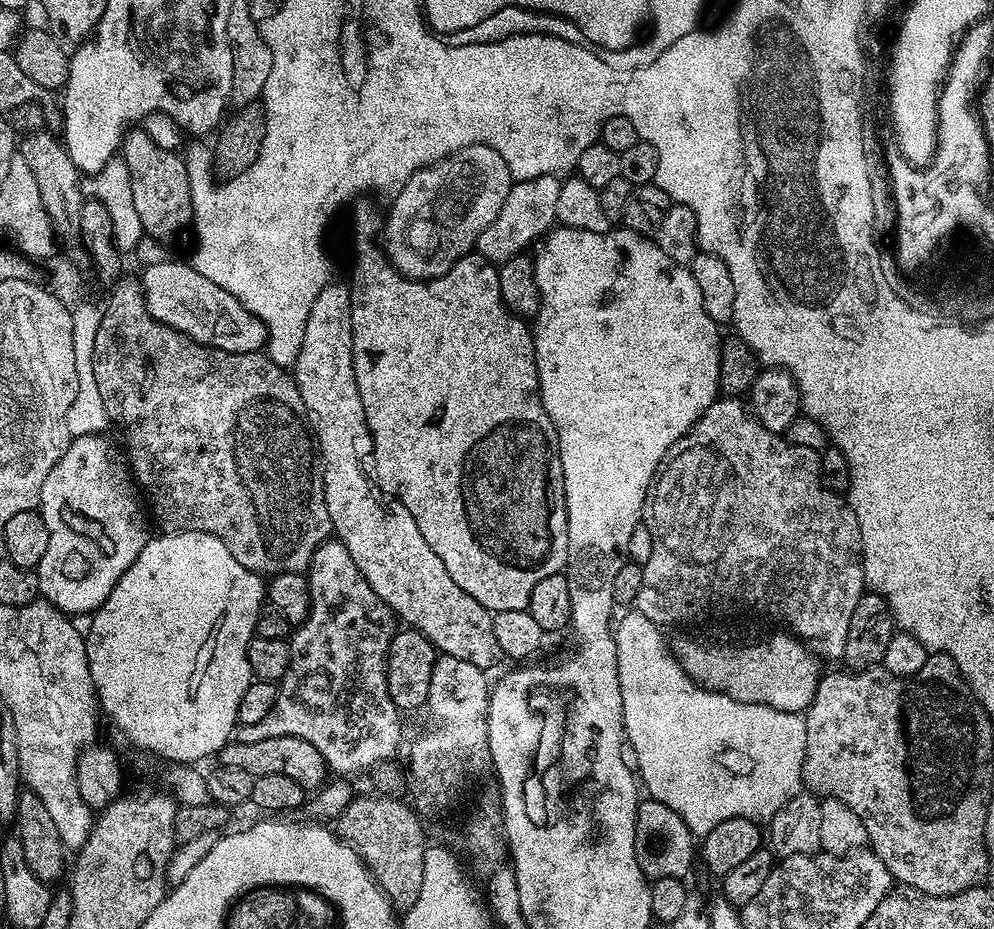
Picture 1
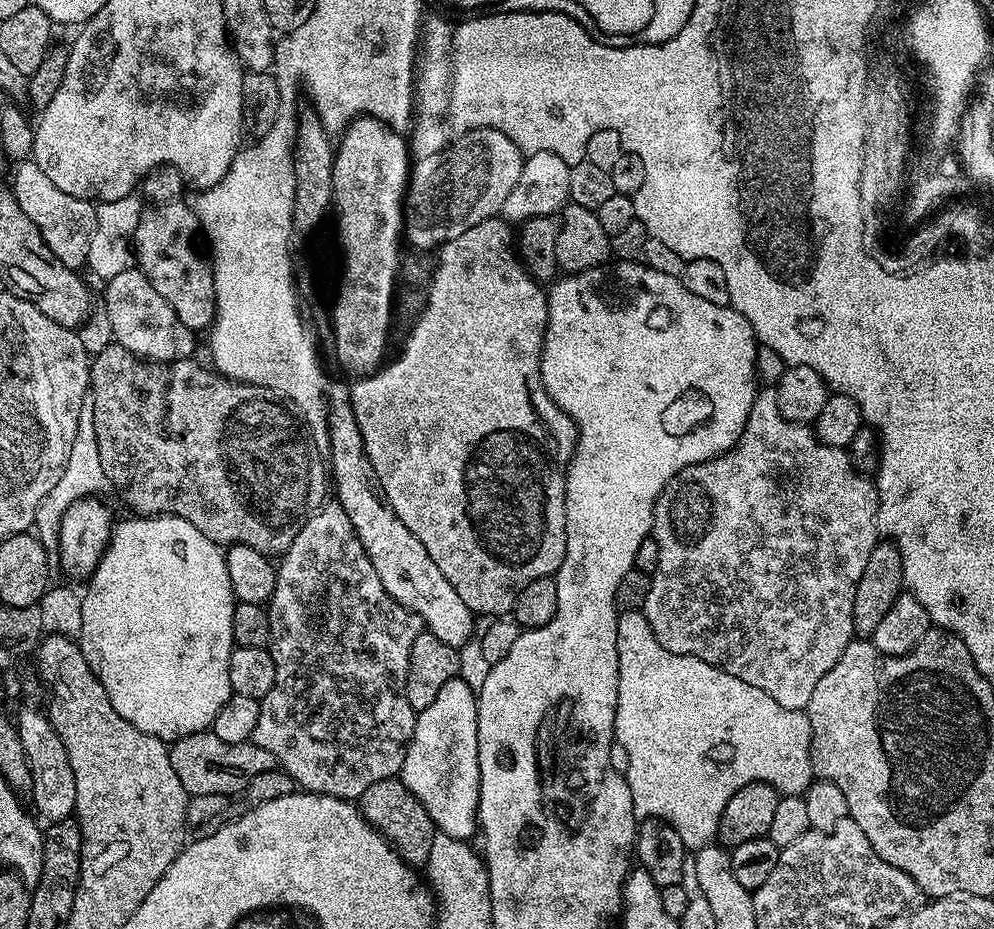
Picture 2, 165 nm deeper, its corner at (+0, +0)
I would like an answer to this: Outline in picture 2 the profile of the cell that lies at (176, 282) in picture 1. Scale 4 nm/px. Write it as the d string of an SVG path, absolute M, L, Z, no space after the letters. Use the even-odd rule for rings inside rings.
M133 266L113 276L103 288L102 310L110 320L115 343L121 344L141 360L170 362L187 360L193 355L197 333L181 322L170 302L166 302L166 298L162 298L162 294L150 286L150 278L146 278L139 267Z

